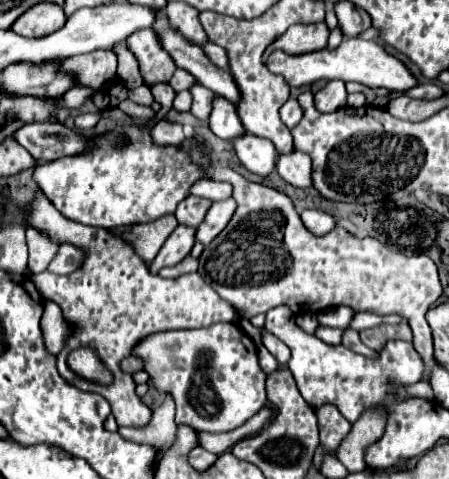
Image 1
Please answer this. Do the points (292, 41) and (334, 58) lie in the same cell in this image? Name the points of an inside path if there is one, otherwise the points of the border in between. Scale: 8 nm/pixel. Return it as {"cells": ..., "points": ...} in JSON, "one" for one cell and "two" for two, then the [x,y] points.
{"cells":"two","points":[[267,64],[268,58],[276,49],[297,55],[327,48]]}

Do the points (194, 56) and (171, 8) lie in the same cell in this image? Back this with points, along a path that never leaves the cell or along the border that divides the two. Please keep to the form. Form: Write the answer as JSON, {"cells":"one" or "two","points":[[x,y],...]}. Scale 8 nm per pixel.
{"cells":"two","points":[[163,11],[168,16],[173,32],[180,33],[190,43],[203,48]]}

